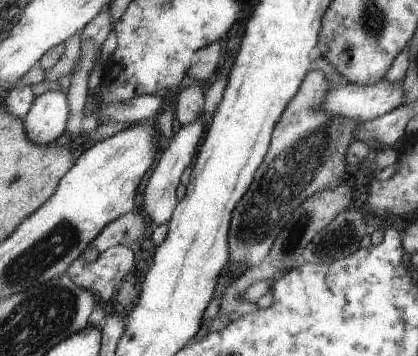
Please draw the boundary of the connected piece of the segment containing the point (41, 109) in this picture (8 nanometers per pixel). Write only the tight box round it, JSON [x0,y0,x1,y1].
[26,91,71,145]

